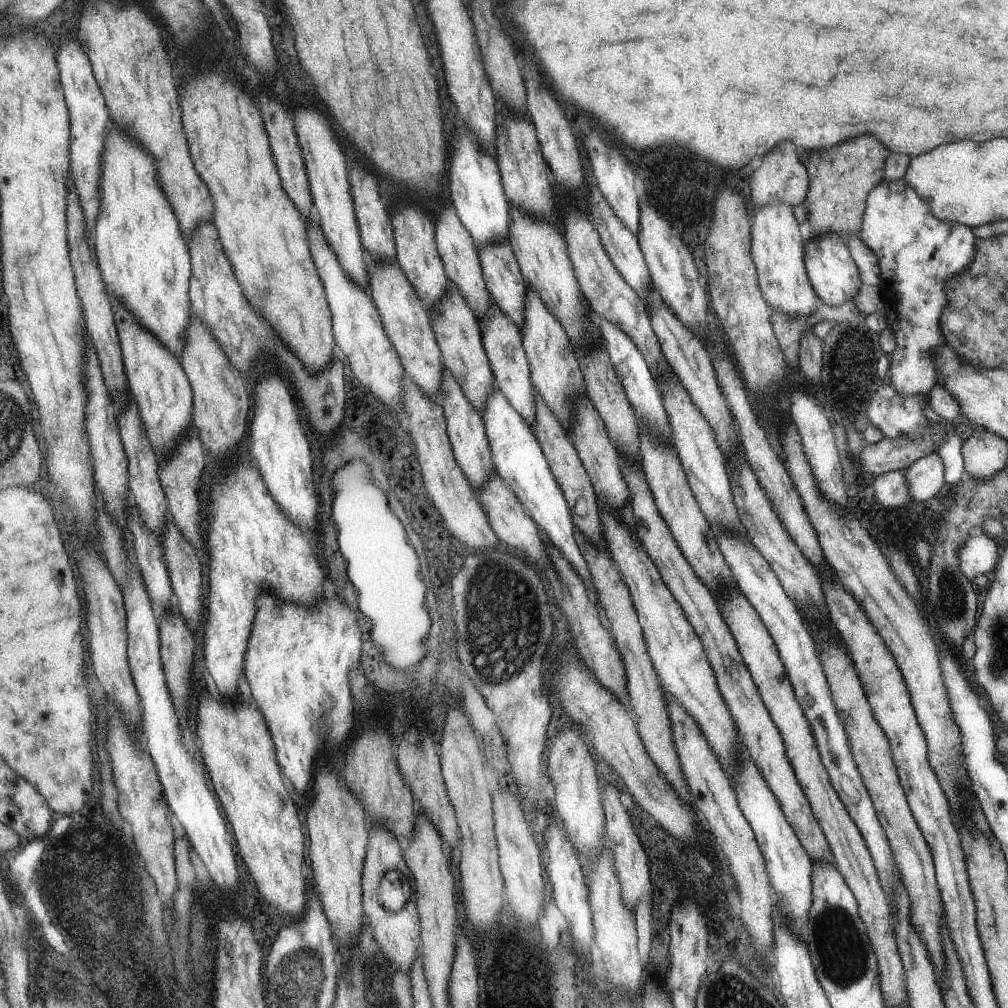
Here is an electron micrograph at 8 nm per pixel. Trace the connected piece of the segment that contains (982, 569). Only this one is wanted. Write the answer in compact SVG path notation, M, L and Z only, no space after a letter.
M984 533L980 535L969 537L959 549L959 570L968 580L984 574L991 576L996 567L996 542Z

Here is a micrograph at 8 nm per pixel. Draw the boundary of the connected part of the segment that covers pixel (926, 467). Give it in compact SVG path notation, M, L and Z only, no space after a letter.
M935 451L916 460L905 469L910 501L927 502L931 498L940 497L939 490L944 485L944 466Z

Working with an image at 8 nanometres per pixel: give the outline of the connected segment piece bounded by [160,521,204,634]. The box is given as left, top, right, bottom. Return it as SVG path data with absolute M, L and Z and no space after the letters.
M172 521L165 527L165 534L160 537L161 544L165 549L165 558L168 558L168 571L171 572L172 587L175 590L176 598L179 599L178 612L184 623L196 633L202 618L202 566L196 550L186 541L182 532L173 524Z

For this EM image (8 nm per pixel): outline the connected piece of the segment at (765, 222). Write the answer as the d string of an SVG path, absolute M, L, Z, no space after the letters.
M770 202L762 208L754 209L752 224L752 256L756 270L759 270L760 286L767 302L772 302L774 310L786 312L788 316L810 316L814 314L819 299L815 287L808 280L804 268L804 242L800 236L800 224L792 216L790 204Z

